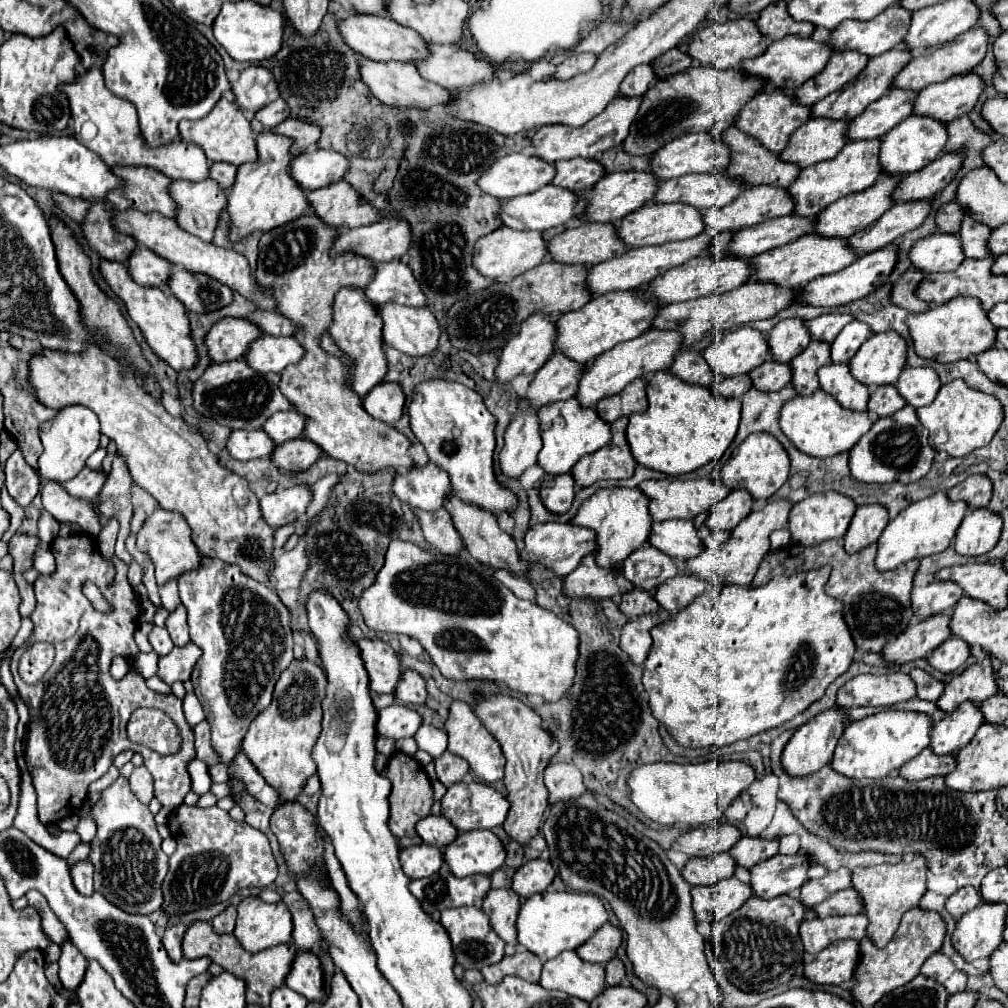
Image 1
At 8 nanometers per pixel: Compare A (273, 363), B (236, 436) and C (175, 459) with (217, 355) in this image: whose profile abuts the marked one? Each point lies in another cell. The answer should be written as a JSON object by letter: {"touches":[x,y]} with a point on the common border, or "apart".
{"A":{"touches":[250,344]},"B":"apart","C":"apart"}

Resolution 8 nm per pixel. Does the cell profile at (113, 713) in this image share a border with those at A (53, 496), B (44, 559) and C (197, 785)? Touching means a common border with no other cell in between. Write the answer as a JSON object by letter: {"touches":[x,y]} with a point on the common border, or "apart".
{"A":{"touches":[88,535]},"B":{"touches":[55,563]},"C":{"touches":[189,773]}}

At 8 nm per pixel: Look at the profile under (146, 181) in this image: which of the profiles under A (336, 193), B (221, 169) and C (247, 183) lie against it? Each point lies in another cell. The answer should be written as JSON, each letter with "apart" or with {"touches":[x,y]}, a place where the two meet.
{"A":"apart","B":"apart","C":"apart"}

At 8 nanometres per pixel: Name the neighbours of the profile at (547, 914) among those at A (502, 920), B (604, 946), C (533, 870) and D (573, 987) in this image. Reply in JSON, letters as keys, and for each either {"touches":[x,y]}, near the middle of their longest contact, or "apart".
{"A":{"touches":[515,923]},"B":{"touches":[591,936]},"C":{"touches":[534,894]},"D":{"touches":[558,954]}}

